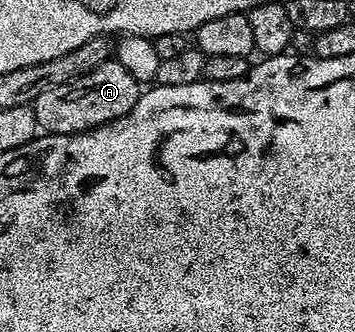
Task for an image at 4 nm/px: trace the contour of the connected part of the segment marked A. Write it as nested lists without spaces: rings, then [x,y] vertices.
[[[114,59],[60,85],[50,85],[33,103],[40,130],[49,133],[84,133],[110,121],[116,121],[135,106],[141,95],[141,83]]]

